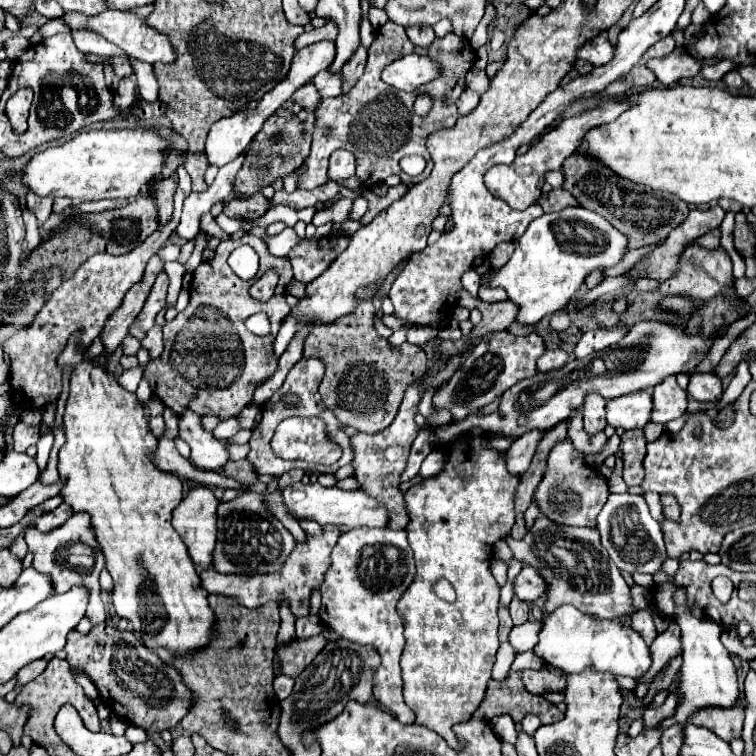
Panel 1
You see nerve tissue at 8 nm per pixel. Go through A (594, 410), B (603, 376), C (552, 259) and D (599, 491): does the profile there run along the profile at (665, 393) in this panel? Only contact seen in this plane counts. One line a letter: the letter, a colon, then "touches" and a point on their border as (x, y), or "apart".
A: apart
B: touches (663, 379)
C: apart
D: apart

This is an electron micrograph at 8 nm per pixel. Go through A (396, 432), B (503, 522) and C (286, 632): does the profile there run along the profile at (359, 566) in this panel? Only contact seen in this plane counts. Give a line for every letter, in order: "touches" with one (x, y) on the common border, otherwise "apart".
A: touches (395, 529)
B: touches (403, 627)
C: apart

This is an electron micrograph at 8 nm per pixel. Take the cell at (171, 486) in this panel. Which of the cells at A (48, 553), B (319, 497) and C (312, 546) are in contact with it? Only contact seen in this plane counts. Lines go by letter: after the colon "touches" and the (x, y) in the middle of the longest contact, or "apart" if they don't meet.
A: touches (92, 534)
B: apart
C: touches (200, 585)

